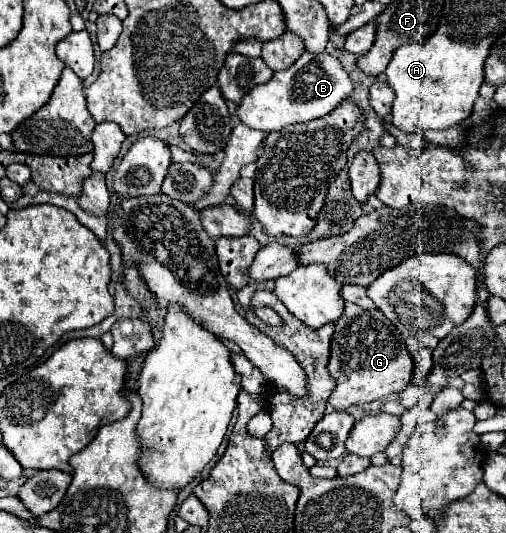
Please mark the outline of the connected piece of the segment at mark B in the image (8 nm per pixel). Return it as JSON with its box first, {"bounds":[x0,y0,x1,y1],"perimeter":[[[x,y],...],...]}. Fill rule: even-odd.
{"bounds":[236,52,352,132],"perimeter":[[[304,52],[288,70],[274,72],[270,82],[264,82],[248,92],[238,104],[236,116],[242,124],[254,130],[274,132],[290,124],[310,122],[330,114],[344,98],[350,96],[350,92],[352,80],[348,80],[348,74],[334,56],[328,56],[326,52],[322,56],[312,56],[310,52]]]}

